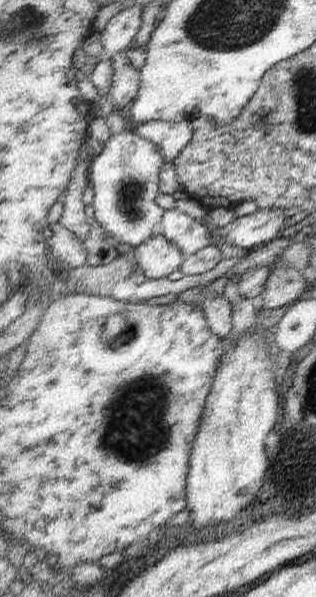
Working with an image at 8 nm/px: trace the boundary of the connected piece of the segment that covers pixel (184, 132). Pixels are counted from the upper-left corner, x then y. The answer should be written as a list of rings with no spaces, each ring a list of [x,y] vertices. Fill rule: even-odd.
[[[188,118],[182,121],[148,121],[139,125],[139,131],[143,137],[160,144],[162,152],[168,157],[168,162],[175,161],[195,136],[193,120]]]

